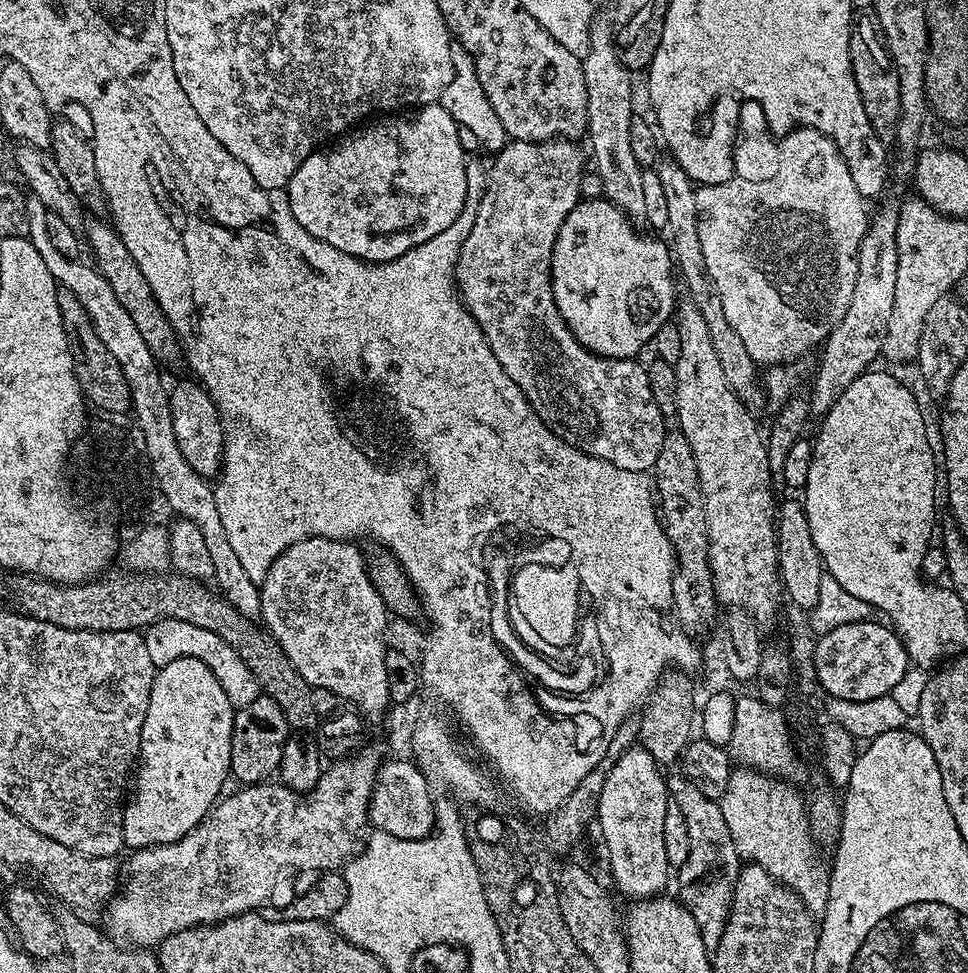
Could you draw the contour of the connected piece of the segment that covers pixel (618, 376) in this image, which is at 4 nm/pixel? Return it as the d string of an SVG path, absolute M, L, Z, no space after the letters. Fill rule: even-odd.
M557 138L554 140L512 140L504 145L501 152L495 153L493 164L490 164L488 185L482 194L482 202L478 206L478 218L474 218L474 230L470 230L466 242L462 242L458 262L456 263L456 283L461 300L465 308L480 324L484 340L494 350L494 358L502 362L502 370L514 378L514 382L524 391L525 398L530 406L538 414L538 418L544 421L549 428L555 429L557 435L564 439L567 444L572 444L578 450L590 454L594 458L602 458L614 466L622 466L622 470L634 470L635 472L651 473L658 462L658 450L662 450L662 438L666 431L666 418L658 410L654 398L650 394L650 378L648 369L639 359L615 360L594 354L586 350L586 346L579 344L574 334L566 326L562 314L558 314L558 306L552 297L552 251L554 242L558 238L558 230L562 222L566 222L566 214L574 210L574 206L582 199L580 193L580 179L584 176L584 160L586 164L586 152L579 148L579 143Z

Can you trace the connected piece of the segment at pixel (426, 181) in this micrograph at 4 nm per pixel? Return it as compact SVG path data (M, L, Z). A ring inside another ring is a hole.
M439 103L436 108L428 109L427 112L421 113L416 120L390 122L389 125L381 125L380 128L366 130L365 133L359 132L356 136L349 137L340 143L340 148L331 148L329 151L317 150L310 153L306 159L300 161L298 170L290 178L286 195L290 202L290 210L294 218L314 238L334 246L334 250L342 250L359 260L366 260L370 264L386 264L388 261L406 254L406 250L414 250L414 246L422 246L422 242L430 242L434 234L442 234L450 222L458 218L462 210L462 202L466 202L466 153L462 142L458 142L458 130L460 125L450 118L450 114L444 108L443 103Z

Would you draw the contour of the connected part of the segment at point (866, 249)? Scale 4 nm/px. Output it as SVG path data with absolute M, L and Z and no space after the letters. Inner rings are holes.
M894 203L884 204L871 213L868 221L868 233L862 238L862 246L858 250L858 278L854 278L854 294L850 294L850 306L846 306L846 314L842 314L842 322L834 326L822 345L824 353L820 356L820 369L816 372L816 381L812 384L811 411L822 418L838 402L842 390L854 382L863 372L869 371L872 364L882 356L882 342L886 338L886 330L890 326L890 310L894 310L894 289L898 286L898 222L900 209Z

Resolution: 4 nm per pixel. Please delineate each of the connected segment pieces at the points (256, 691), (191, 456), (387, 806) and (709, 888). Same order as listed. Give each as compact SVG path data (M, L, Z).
M161 618L143 633L143 638L146 642L146 651L150 654L150 662L154 662L157 670L178 658L198 658L198 662L206 662L214 678L222 682L222 690L226 690L226 698L230 698L230 702L237 709L244 708L262 695L261 686L254 674L250 672L249 666L242 662L242 658L229 644L222 642L222 638L218 638L218 634L210 634L210 630L202 630L202 626Z
M187 379L181 384L171 385L170 391L167 393L170 415L173 418L174 435L178 448L182 452L182 458L189 463L193 471L202 477L212 478L220 471L224 455L226 424L220 415L220 409L210 398L204 385L195 379Z
M386 760L380 767L380 773L376 776L376 785L372 791L372 805L368 808L368 819L373 829L385 832L386 834L394 834L394 838L406 838L407 840L421 840L427 836L431 836L436 827L436 804L434 799L432 800L432 794L434 794L433 785L430 783L429 777L422 773L415 763L411 760Z
M669 775L666 783L671 803L676 804L682 818L686 818L686 835L690 837L690 852L686 854L686 862L678 870L678 899L694 918L694 922L698 922L702 942L710 950L715 950L728 921L736 878L742 867L742 857L736 851L734 838L730 838L726 818L722 818L722 810L717 801L706 798L698 790L698 786L683 775Z

